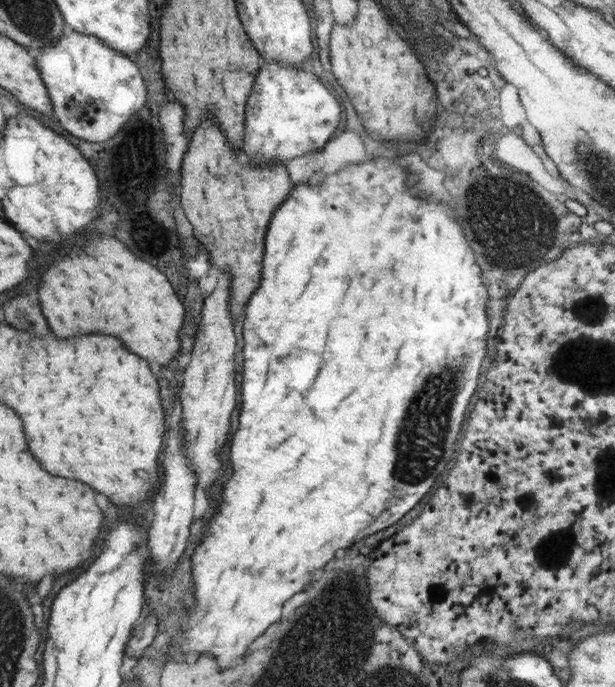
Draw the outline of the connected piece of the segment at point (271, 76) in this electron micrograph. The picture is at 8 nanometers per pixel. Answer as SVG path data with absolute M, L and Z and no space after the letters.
M271 60L264 62L258 77L258 90L250 98L250 126L245 126L246 146L242 151L254 163L282 162L287 158L320 152L340 124L342 108L336 98L310 72L310 63L291 66Z

